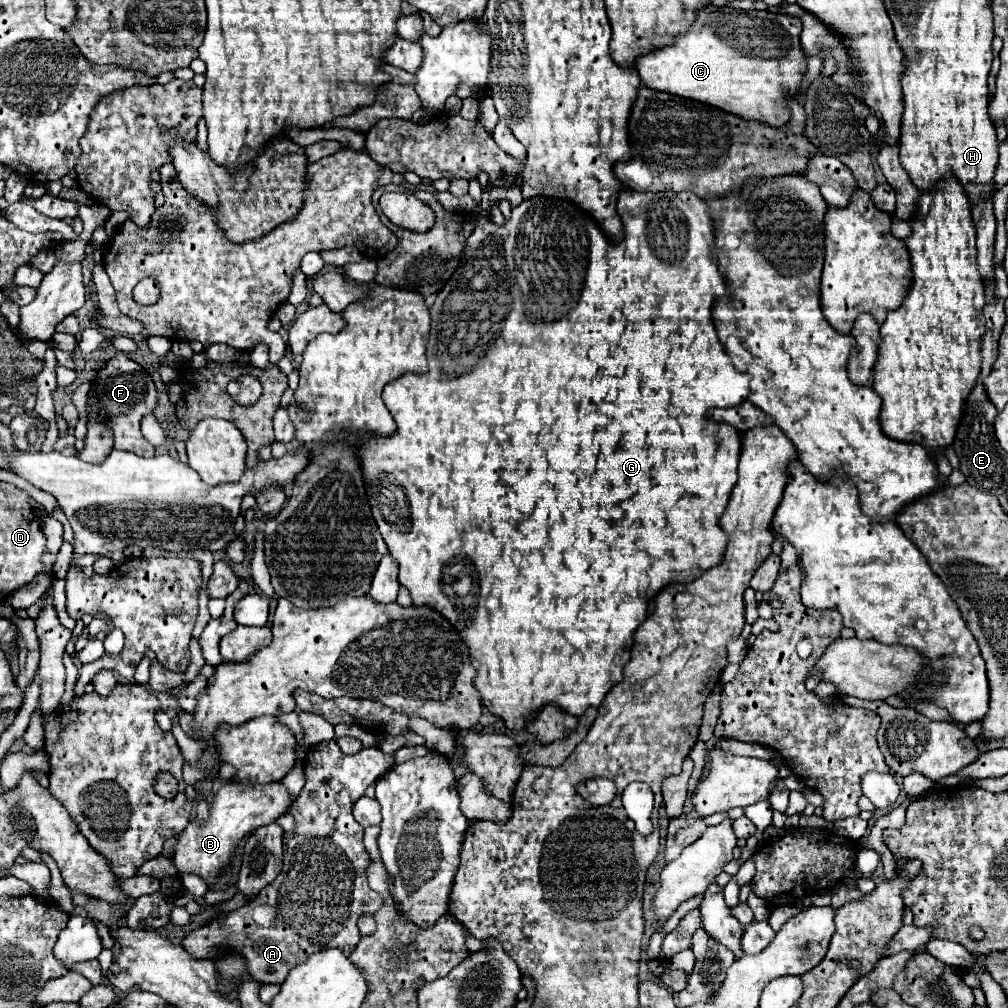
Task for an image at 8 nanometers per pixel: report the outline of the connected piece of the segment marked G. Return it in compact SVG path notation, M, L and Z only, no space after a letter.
M631 190L631 192L623 192L619 196L617 210L623 220L625 240L619 244L611 244L609 238L595 224L595 220L591 220L585 212L581 212L579 208L571 206L571 202L565 202L565 200L555 200L555 198L523 200L521 206L513 208L511 220L507 220L503 228L499 228L485 210L475 208L473 212L475 212L475 216L479 216L479 228L475 228L475 232L467 240L467 252L463 252L463 256L465 256L463 264L459 264L459 272L455 272L455 276L451 276L451 280L445 284L443 292L437 294L437 300L431 306L431 334L429 334L429 344L427 344L429 370L425 374L405 374L399 380L393 380L383 390L383 402L397 424L397 432L389 438L375 438L375 436L363 438L361 446L359 446L359 458L361 458L367 498L373 508L373 518L377 522L377 528L389 548L389 554L399 564L399 584L403 584L411 592L415 606L435 608L445 620L449 620L449 624L453 628L457 628L459 636L463 638L463 642L469 648L469 660L477 670L477 674L473 678L473 686L479 692L481 704L493 716L503 718L503 722L511 730L525 728L527 718L529 716L533 718L547 704L555 704L557 708L563 708L563 712L575 714L575 716L581 716L589 706L597 708L603 702L605 694L611 690L611 686L615 686L623 680L621 666L629 662L631 648L635 646L633 634L647 618L647 602L651 598L655 598L663 588L667 588L671 584L691 582L699 574L703 574L707 568L721 564L725 548L727 548L727 534L721 530L719 518L721 518L721 514L729 502L729 494L737 482L737 462L739 462L739 454L741 454L741 440L739 440L739 434L735 432L735 428L731 428L729 424L723 424L723 422L711 422L705 418L705 414L709 408L737 406L743 400L747 400L749 376L739 372L731 364L731 358L723 350L723 344L719 342L719 336L717 336L717 330L715 330L715 324L711 318L715 298L727 294L725 280L723 280L721 272L717 270L717 248L715 248L715 236L713 236L713 220L707 212L707 204L691 192L653 194L653 192L633 192Z

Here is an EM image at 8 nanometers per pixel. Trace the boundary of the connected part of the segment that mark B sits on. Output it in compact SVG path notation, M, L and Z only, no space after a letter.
M227 782L213 800L209 810L209 820L199 822L191 820L187 828L177 836L177 846L173 854L173 864L177 866L179 874L193 872L201 876L205 882L213 882L219 870L229 864L239 840L245 834L255 832L259 826L271 824L273 820L287 814L293 806L291 792L281 782L267 782L267 784L241 784L241 782Z

